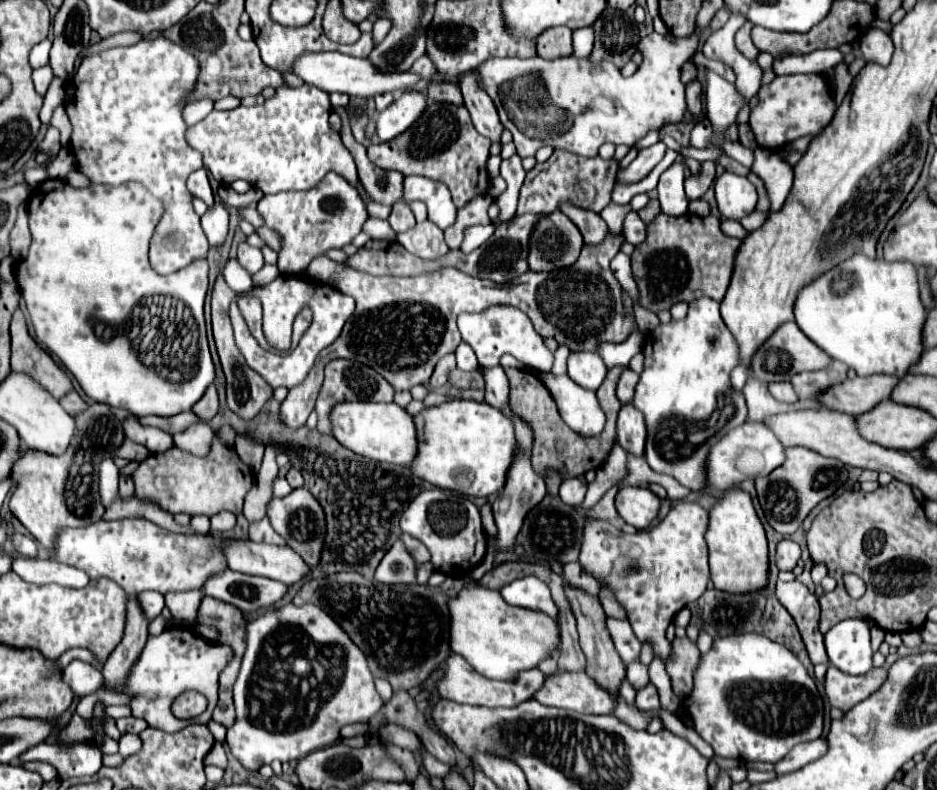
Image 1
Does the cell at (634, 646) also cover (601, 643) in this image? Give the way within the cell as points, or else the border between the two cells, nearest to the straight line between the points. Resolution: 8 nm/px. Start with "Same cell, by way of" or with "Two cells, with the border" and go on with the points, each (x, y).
Two cells, with the border (606, 616), (605, 626), (611, 635), (615, 650), (620, 654), (621, 660), (626, 665)

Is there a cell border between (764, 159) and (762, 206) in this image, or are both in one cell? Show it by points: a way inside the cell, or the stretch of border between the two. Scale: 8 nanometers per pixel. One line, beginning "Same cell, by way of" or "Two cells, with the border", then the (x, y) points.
Two cells, with the border (752, 173), (759, 176), (765, 183), (770, 200), (770, 211)

